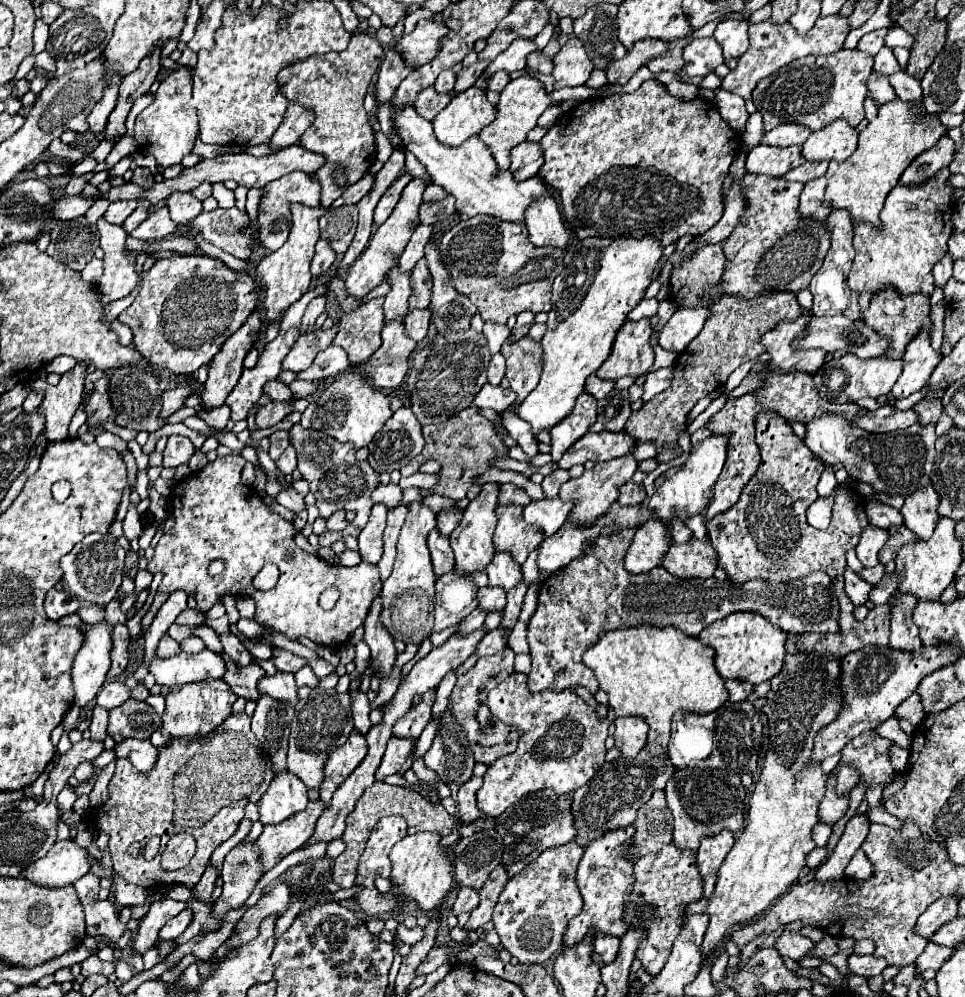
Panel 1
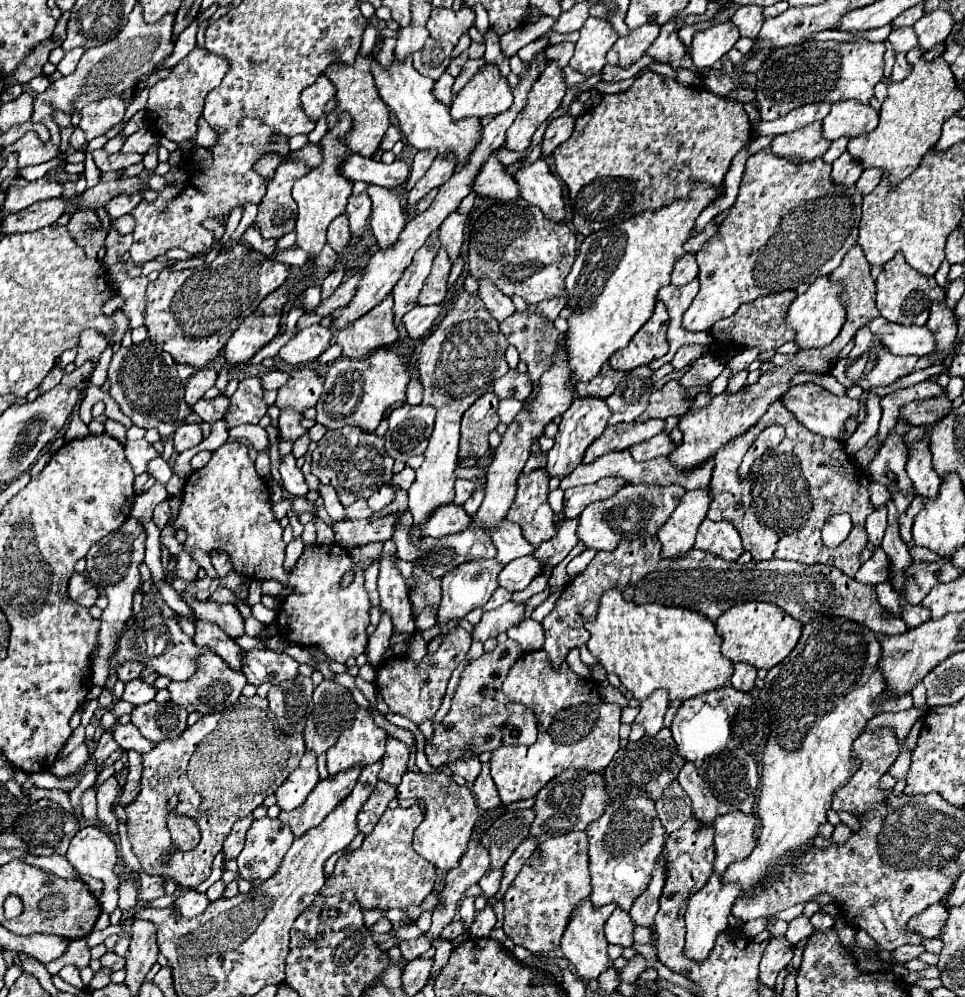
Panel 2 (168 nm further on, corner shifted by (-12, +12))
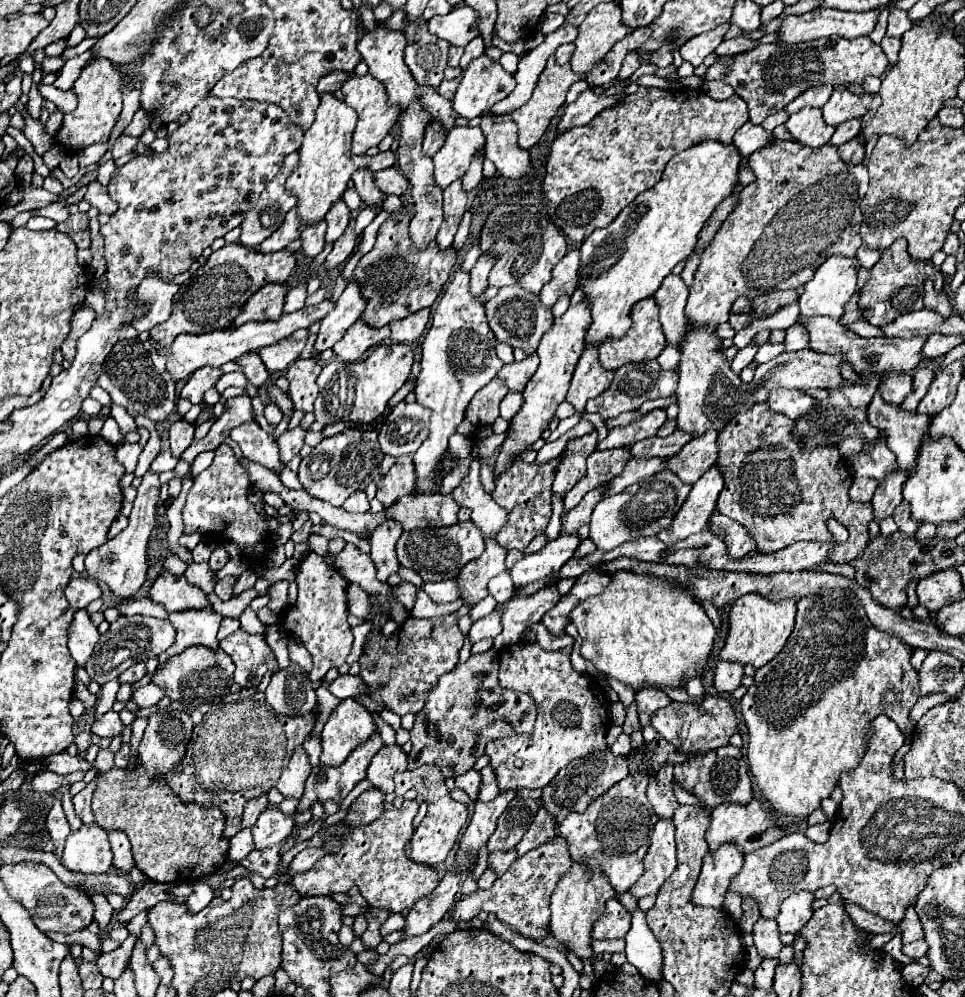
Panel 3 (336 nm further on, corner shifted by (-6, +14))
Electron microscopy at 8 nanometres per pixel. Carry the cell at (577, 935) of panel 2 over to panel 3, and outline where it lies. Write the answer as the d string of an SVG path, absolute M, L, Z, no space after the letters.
M587 861L591 867L591 875L583 871L579 863L573 863L571 871L557 883L555 893L551 895L551 935L565 947L565 951L577 955L579 959L591 959L591 929L595 921L601 917L605 901L615 897L615 889L609 885L605 875L599 871L597 861Z

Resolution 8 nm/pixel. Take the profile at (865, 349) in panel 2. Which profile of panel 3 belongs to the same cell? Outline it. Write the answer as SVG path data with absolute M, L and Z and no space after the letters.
M811 317L807 321L797 319L797 323L805 325L811 335L809 349L817 353L843 353L847 357L847 363L859 377L867 375L887 375L887 373L911 373L921 363L921 347L925 337L911 337L911 339L889 339L889 337L871 337L865 339L853 331L849 331L839 321L831 321L831 317Z

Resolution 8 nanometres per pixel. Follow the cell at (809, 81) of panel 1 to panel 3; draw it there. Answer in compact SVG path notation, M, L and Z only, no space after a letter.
M821 37L801 45L759 45L757 49L719 57L705 73L705 81L723 79L749 107L751 123L759 125L765 117L781 111L799 97L805 89L815 85L831 85L835 89L847 89L847 85L861 85L867 75L881 77L887 69L887 57L883 49L869 37L841 39Z

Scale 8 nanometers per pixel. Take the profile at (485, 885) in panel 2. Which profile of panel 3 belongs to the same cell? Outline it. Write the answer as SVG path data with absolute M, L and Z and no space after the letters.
M511 849L511 851L489 853L487 863L489 863L489 867L495 871L495 875L497 875L497 877L501 877L501 875L511 867L511 863L513 863L515 859L517 859L517 853L515 853L515 849Z

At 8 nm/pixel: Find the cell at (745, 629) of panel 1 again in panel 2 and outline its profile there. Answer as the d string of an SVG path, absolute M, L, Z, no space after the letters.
M749 601L731 607L717 619L717 633L723 637L721 651L733 663L745 661L751 663L755 669L771 669L781 663L789 651L797 645L801 637L801 623L787 615L781 607L773 603L759 603Z

